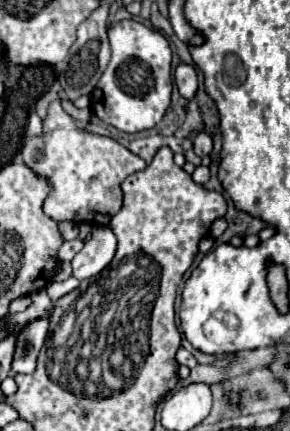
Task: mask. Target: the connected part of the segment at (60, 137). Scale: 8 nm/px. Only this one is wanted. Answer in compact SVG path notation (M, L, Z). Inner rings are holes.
M52 101L48 105L48 113L42 119L42 135L28 137L20 155L22 163L46 179L52 187L52 193L44 201L44 213L54 221L74 221L88 225L108 225L110 221L92 219L88 213L98 213L102 217L116 215L122 207L122 181L146 167L144 159L128 151L118 141L94 135L80 127L76 119L64 113L60 101Z

